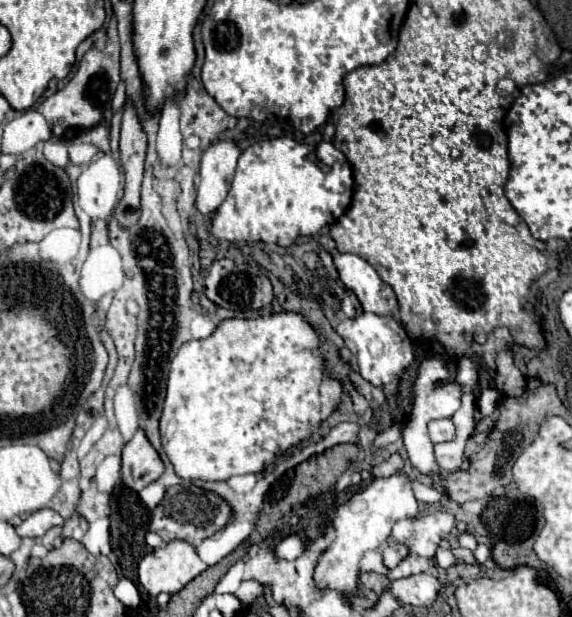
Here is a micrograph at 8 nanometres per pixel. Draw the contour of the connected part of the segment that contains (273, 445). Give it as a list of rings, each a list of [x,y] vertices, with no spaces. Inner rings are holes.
[[[281,311],[281,313],[271,313],[267,317],[257,317],[257,319],[225,319],[217,325],[217,329],[209,337],[183,343],[179,353],[171,361],[165,409],[161,415],[161,443],[163,443],[165,455],[175,467],[175,473],[183,479],[201,479],[201,481],[227,481],[233,475],[261,473],[275,461],[275,457],[297,447],[301,441],[307,441],[319,429],[319,425],[325,419],[329,419],[333,411],[337,411],[341,403],[341,395],[343,395],[343,385],[331,377],[331,373],[325,367],[323,357],[317,355],[319,347],[321,347],[321,339],[317,331],[297,311]]]

